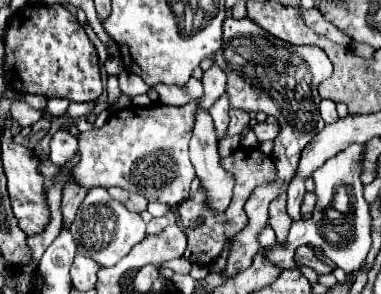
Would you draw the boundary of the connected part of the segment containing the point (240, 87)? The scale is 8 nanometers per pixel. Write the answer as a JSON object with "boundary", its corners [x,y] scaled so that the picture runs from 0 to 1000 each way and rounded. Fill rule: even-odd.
{"boundary":[[[596,61],[585,82],[585,156],[564,177],[564,218],[596,218],[596,320],[601,347],[622,374],[685,374],[706,395],[722,395],[738,442],[727,469],[717,476],[717,558],[727,571],[727,605],[706,626],[675,633],[664,660],[654,667],[654,687],[643,694],[643,728],[654,741],[648,769],[606,810],[596,898],[580,918],[591,939],[612,939],[633,918],[648,918],[664,891],[664,871],[680,850],[675,796],[701,762],[701,707],[711,680],[727,673],[727,660],[753,646],[759,612],[774,592],[780,537],[790,531],[790,510],[853,435],[853,415],[837,395],[837,320],[832,293],[874,252],[874,218],[864,211],[858,184],[848,170],[832,170],[827,156],[774,156],[738,143],[717,116],[696,109],[685,88],[675,88],[659,61]]]}

